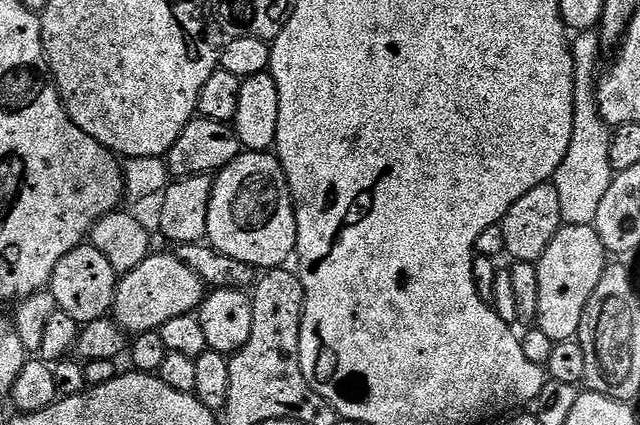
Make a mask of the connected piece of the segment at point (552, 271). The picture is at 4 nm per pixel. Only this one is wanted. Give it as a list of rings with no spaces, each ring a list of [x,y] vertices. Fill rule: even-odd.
[[[565,226],[555,234],[551,246],[536,261],[537,269],[537,318],[536,327],[554,342],[576,337],[583,310],[595,294],[595,286],[605,277],[607,253],[597,237],[596,227]],[[606,260],[606,261],[605,261]]]

